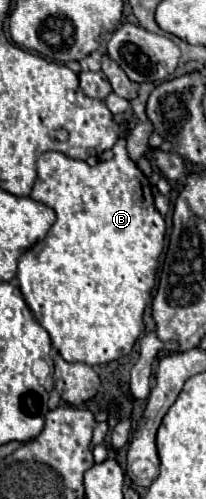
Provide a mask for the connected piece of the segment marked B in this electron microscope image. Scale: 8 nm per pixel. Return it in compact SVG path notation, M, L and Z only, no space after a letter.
M120 112L112 116L116 124L124 126L114 144L114 158L88 166L82 160L70 160L60 152L44 152L38 158L38 176L30 198L52 208L56 222L44 240L36 242L18 262L18 280L22 296L32 310L36 322L50 334L52 346L66 362L106 364L130 354L134 342L144 330L144 310L152 300L156 282L158 258L164 248L166 224L154 208L148 178L126 154L126 134L134 128L134 116Z

